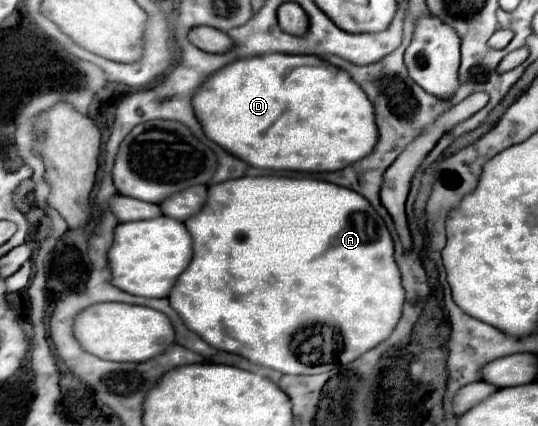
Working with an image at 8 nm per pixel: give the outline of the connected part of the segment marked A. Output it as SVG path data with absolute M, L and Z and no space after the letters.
M245 176L235 180L225 180L209 186L209 194L201 212L185 220L185 226L193 238L193 260L187 270L177 278L167 300L171 308L181 316L183 324L201 336L207 344L217 350L239 354L253 364L279 370L283 374L321 374L335 366L349 364L357 360L367 350L383 342L401 318L401 306L405 300L405 290L401 286L399 268L393 260L393 240L383 218L373 210L373 206L357 192L313 178L287 178L287 176Z

